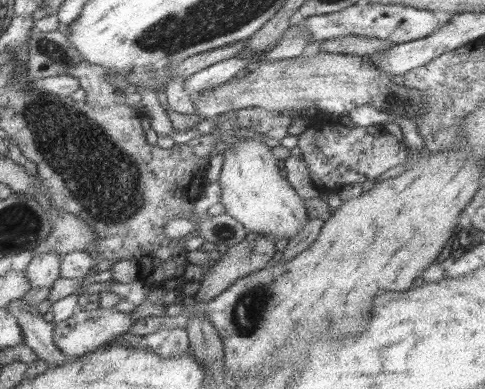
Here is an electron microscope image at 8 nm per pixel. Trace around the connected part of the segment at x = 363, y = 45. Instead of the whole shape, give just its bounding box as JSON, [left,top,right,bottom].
[321,36,394,57]

